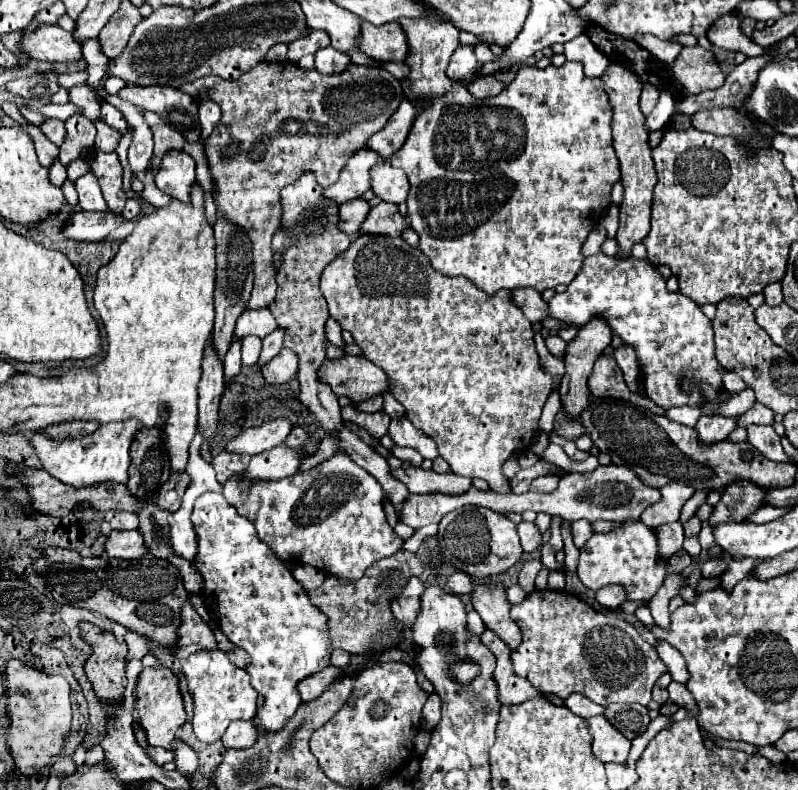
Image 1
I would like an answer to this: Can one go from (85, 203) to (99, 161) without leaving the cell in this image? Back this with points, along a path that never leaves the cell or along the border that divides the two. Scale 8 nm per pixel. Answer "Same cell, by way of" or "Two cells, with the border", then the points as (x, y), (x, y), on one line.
Two cells, with the border (89, 171), (93, 172), (94, 176), (96, 176), (104, 200), (106, 200), (107, 202), (109, 211)

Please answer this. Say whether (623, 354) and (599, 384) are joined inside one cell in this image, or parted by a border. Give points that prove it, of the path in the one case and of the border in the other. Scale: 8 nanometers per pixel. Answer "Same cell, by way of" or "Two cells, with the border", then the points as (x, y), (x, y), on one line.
Two cells, with the border (613, 355), (614, 358), (617, 360), (618, 366), (620, 366), (620, 368), (622, 369), (623, 375), (625, 376), (630, 392), (639, 393), (641, 391)

